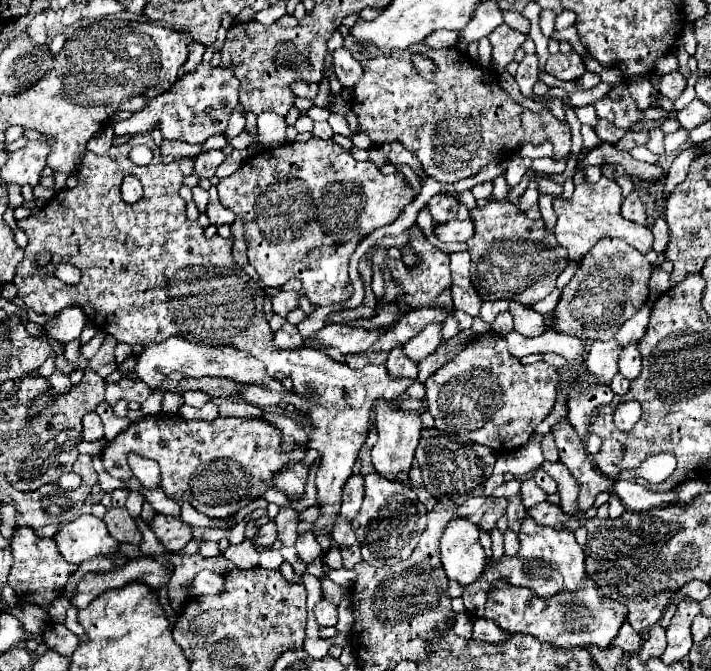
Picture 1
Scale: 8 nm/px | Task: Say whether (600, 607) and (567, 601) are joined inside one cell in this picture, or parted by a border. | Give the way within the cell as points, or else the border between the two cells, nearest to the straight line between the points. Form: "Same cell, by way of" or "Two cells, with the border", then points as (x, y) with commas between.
Same cell, by way of (595, 605)

